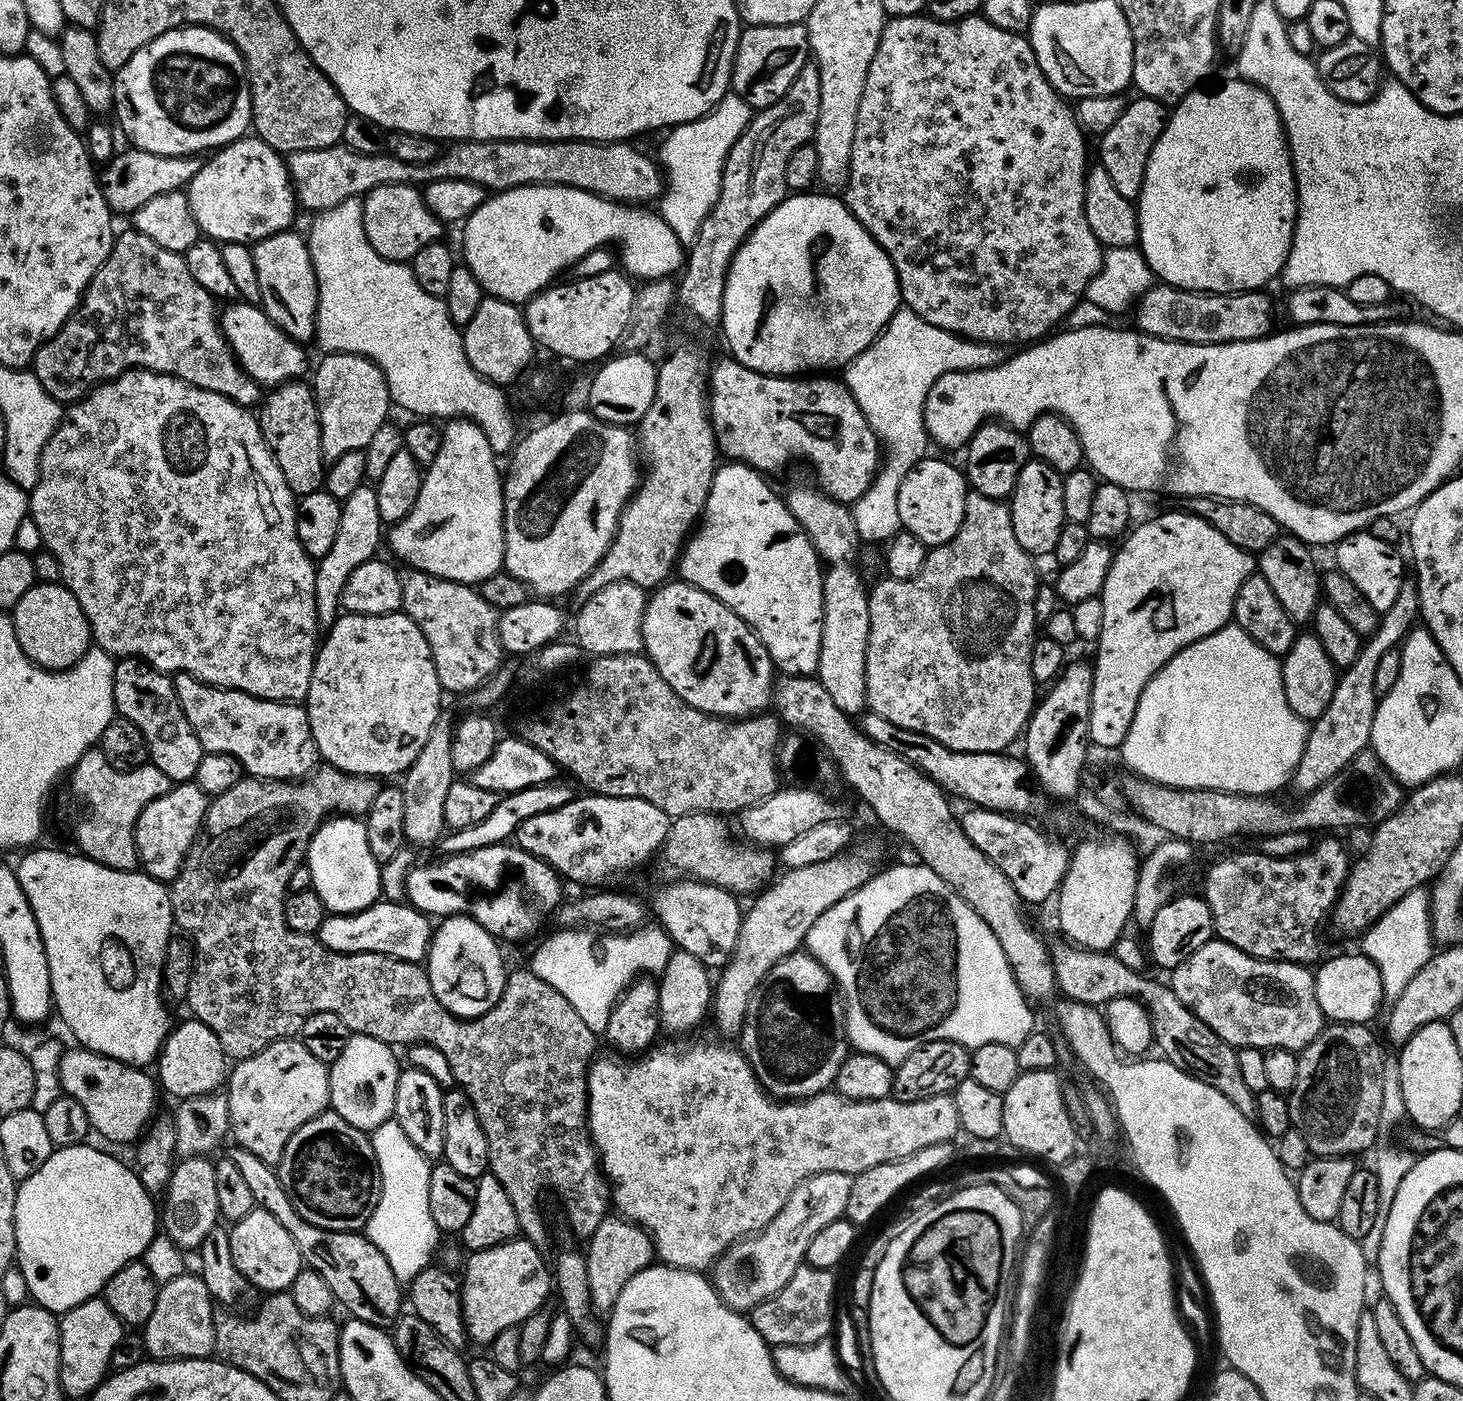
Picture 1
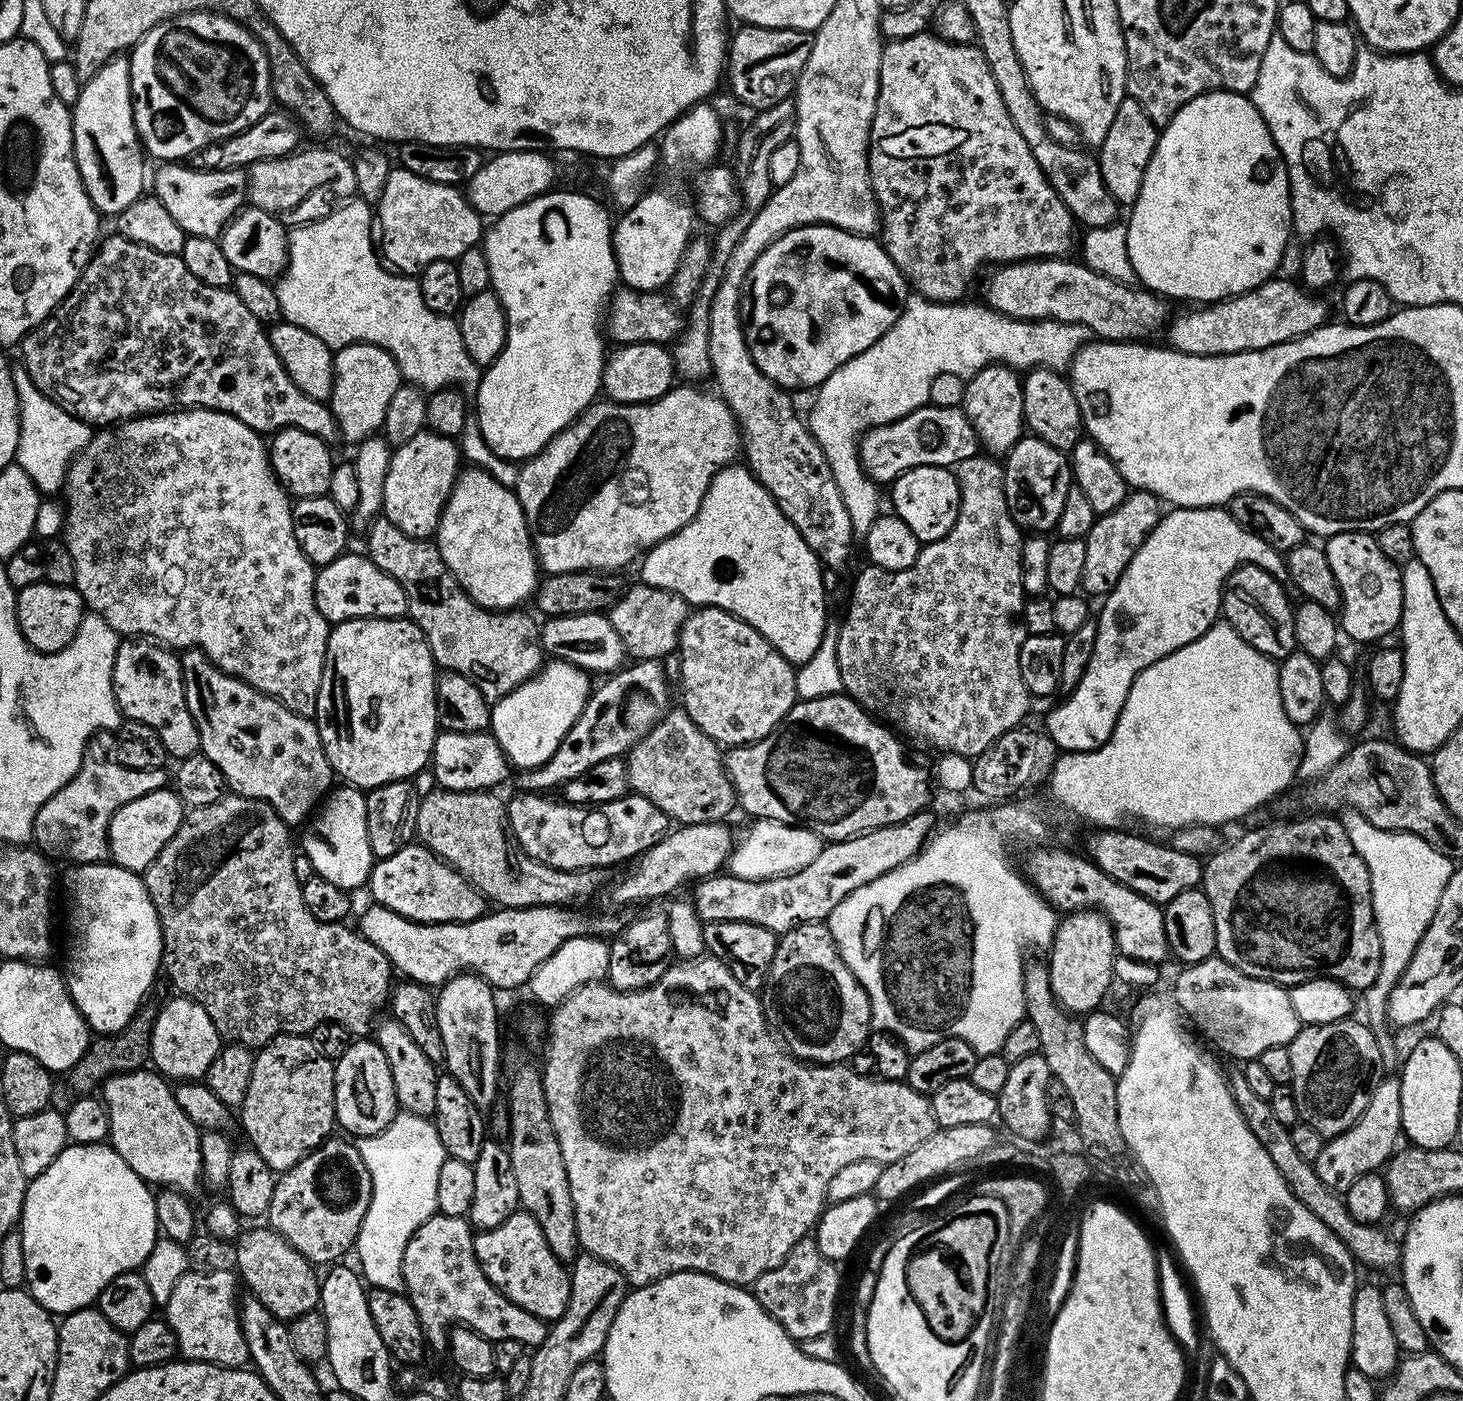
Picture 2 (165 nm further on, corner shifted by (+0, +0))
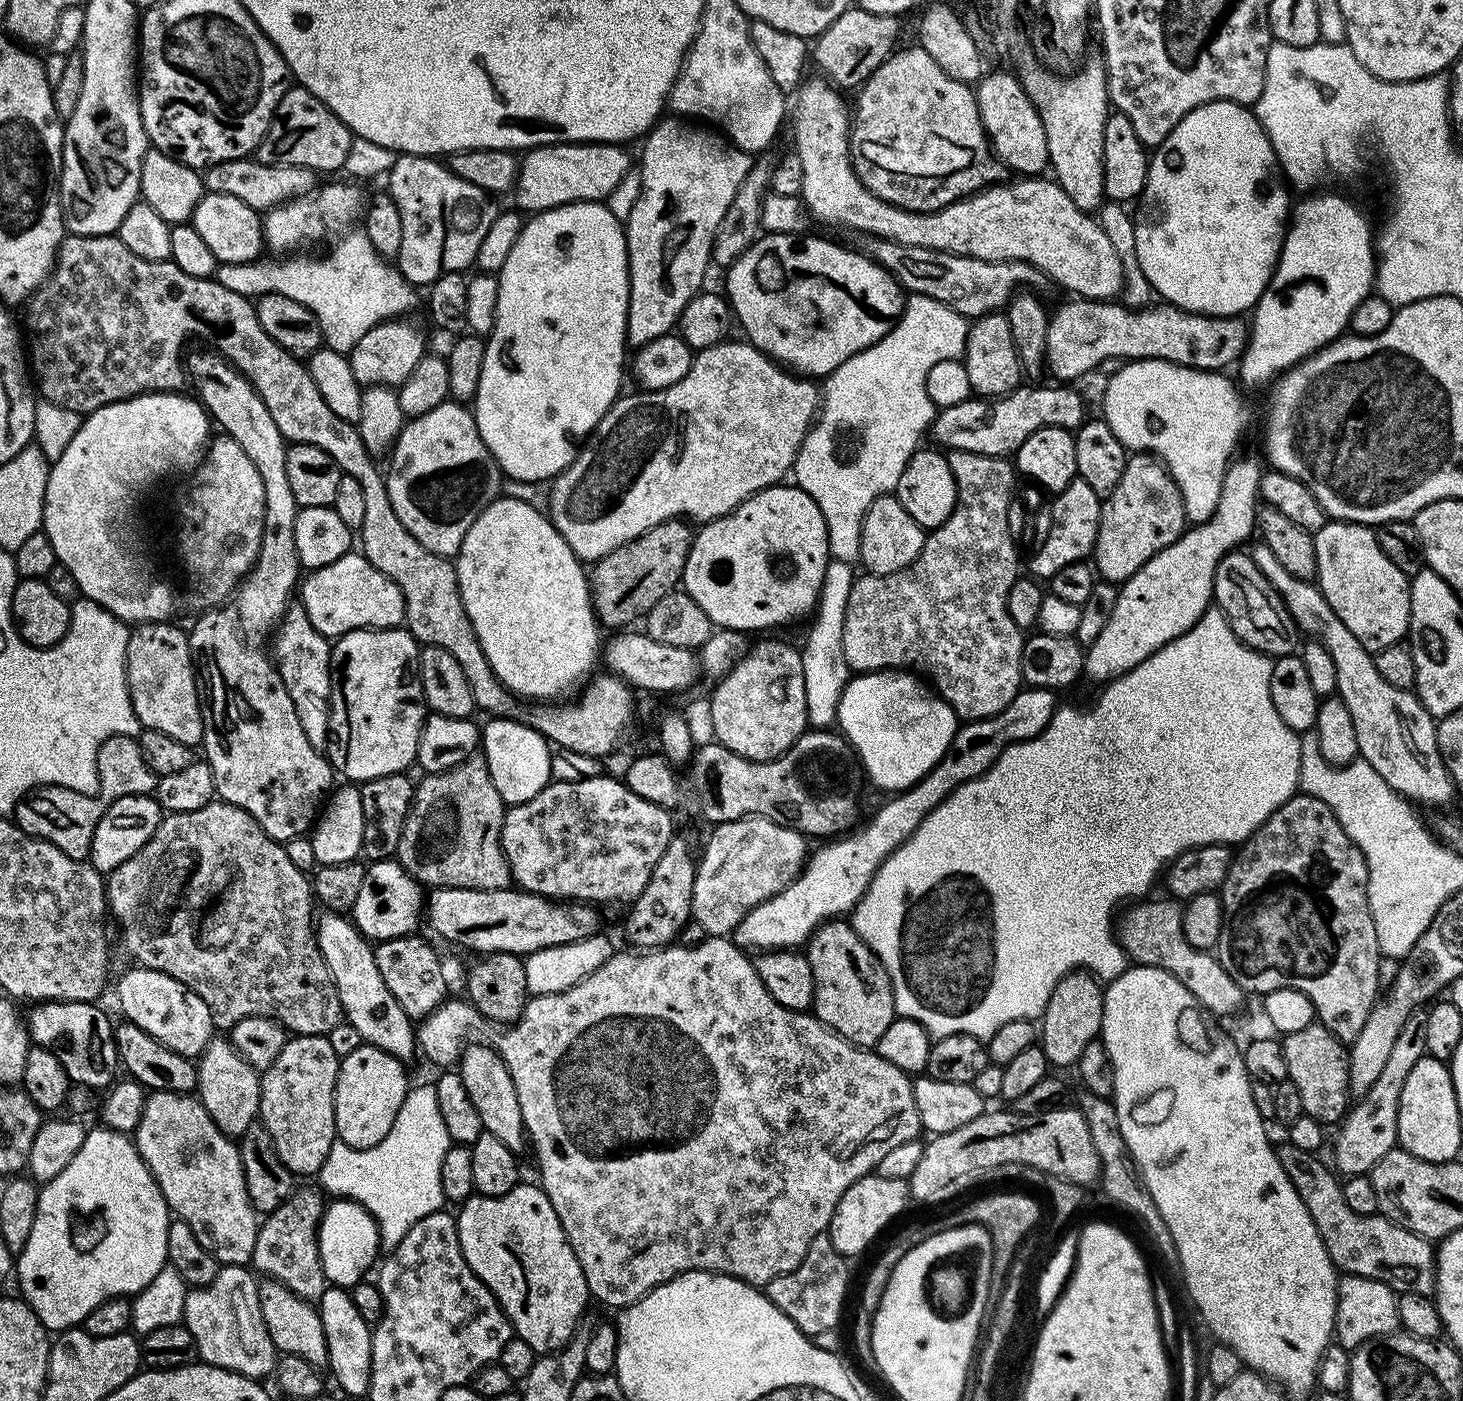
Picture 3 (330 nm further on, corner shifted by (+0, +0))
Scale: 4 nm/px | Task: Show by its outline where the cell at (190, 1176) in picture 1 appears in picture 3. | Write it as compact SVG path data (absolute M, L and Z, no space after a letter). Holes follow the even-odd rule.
M213 1038L196 1060L196 1073L198 1082L195 1095L202 1106L206 1106L206 1114L214 1118L214 1126L218 1126L222 1134L239 1138L251 1124L257 1123L260 1114L261 1073L241 1058L231 1039Z

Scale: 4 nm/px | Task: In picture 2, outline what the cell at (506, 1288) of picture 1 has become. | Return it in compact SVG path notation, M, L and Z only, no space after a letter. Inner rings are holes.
M518 1210L502 1226L477 1231L473 1235L474 1250L486 1278L510 1302L522 1306L530 1314L551 1322L566 1310L570 1298L570 1272L565 1261L550 1250L542 1226L530 1214Z

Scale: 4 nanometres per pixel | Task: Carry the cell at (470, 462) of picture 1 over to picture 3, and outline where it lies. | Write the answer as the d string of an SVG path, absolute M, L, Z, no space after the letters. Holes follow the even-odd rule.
M501 495L490 506L486 506L486 510L482 510L482 514L478 514L474 526L470 526L470 530L466 530L466 538L462 538L462 546L454 557L454 563L458 574L458 586L462 594L462 606L466 606L466 614L474 626L474 634L478 638L482 654L486 654L486 662L490 662L494 674L517 698L523 698L528 702L556 702L567 697L564 695L575 684L582 683L581 685L583 685L593 675L592 667L598 664L598 657L602 652L602 639L600 640L602 628L596 619L596 611L592 608L592 595L588 589L585 565L574 554L574 550L570 550L566 538L562 538L562 534L558 534L551 519L541 509L540 513L535 508L536 506L535 503L526 500L515 500Z

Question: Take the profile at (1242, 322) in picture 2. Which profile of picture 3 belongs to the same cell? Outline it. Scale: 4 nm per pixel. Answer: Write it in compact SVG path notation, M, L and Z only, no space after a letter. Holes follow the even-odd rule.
M1069 300L1072 300L1069 304L1064 304L1057 312L1051 313L1046 334L1046 368L1060 382L1076 382L1072 380L1086 375L1091 368L1096 368L1107 360L1169 360L1171 364L1200 368L1204 372L1224 370L1227 364L1235 365L1244 355L1244 347L1248 344L1250 335L1249 321L1240 316L1204 316L1201 312L1188 312L1167 302L1160 302L1157 308L1145 306L1135 309L1112 300Z

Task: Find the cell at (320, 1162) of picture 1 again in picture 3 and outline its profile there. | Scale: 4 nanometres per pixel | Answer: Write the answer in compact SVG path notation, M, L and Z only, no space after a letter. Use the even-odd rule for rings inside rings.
M304 1188L301 1192L300 1189L293 1191L288 1200L282 1202L282 1206L278 1206L278 1210L263 1217L258 1238L254 1242L251 1267L261 1277L286 1286L286 1290L298 1294L298 1298L318 1302L330 1285L322 1270L318 1235L320 1219L324 1217L326 1196L323 1191L313 1188Z

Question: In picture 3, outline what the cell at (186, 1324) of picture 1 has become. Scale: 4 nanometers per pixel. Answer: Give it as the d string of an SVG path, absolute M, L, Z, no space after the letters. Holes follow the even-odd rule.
M239 1264L221 1267L214 1282L191 1289L182 1322L194 1334L197 1357L213 1369L253 1378L273 1375L278 1353L266 1330L266 1322L262 1322L260 1284L247 1267Z

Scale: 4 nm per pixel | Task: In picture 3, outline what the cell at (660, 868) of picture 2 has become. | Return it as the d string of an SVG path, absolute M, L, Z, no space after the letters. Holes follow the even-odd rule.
M515 886L498 890L432 888L426 896L426 924L442 939L476 952L472 954L509 952L523 958L543 948L585 940L601 931L596 912L590 904L547 900Z

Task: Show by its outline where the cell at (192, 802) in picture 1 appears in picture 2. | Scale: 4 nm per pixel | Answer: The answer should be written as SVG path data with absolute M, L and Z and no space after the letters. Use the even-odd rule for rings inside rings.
M165 786L150 794L142 794L142 798L134 798L134 802L126 802L110 818L108 827L108 855L111 863L119 868L142 874L162 854L162 846L178 834L178 826L184 821L186 806L171 787Z

